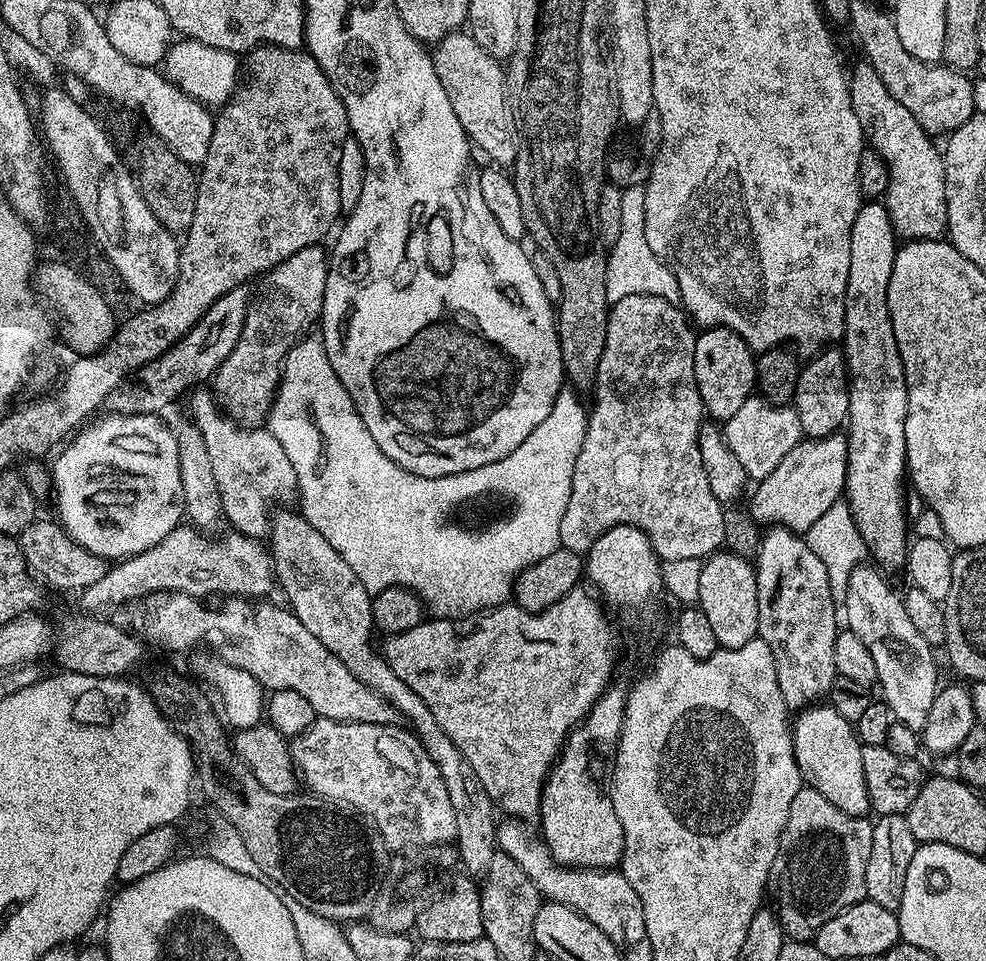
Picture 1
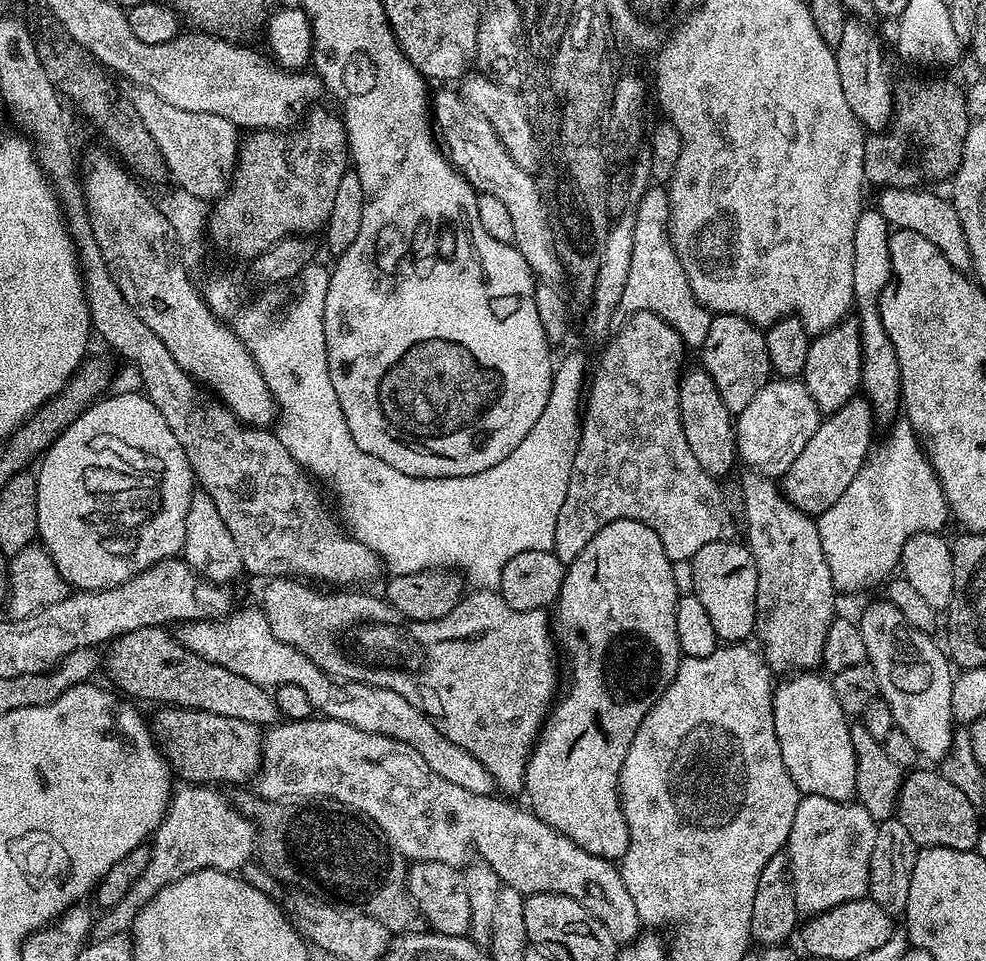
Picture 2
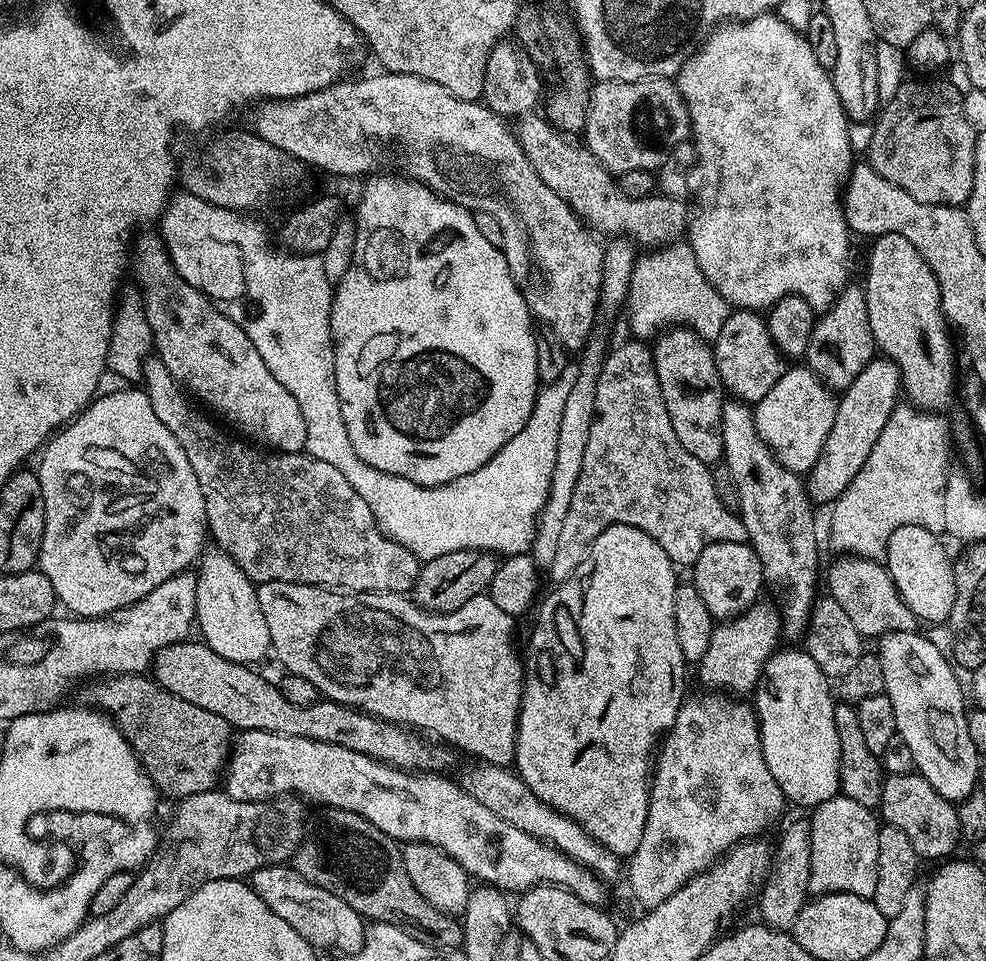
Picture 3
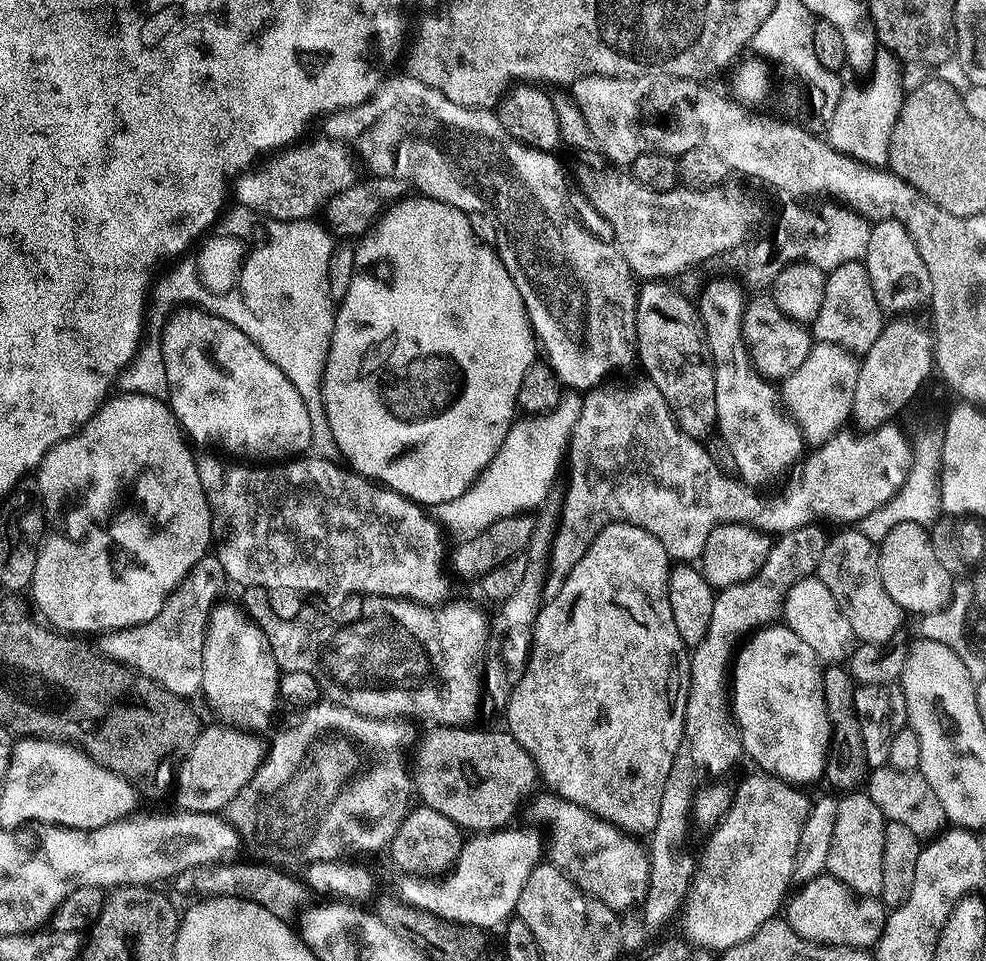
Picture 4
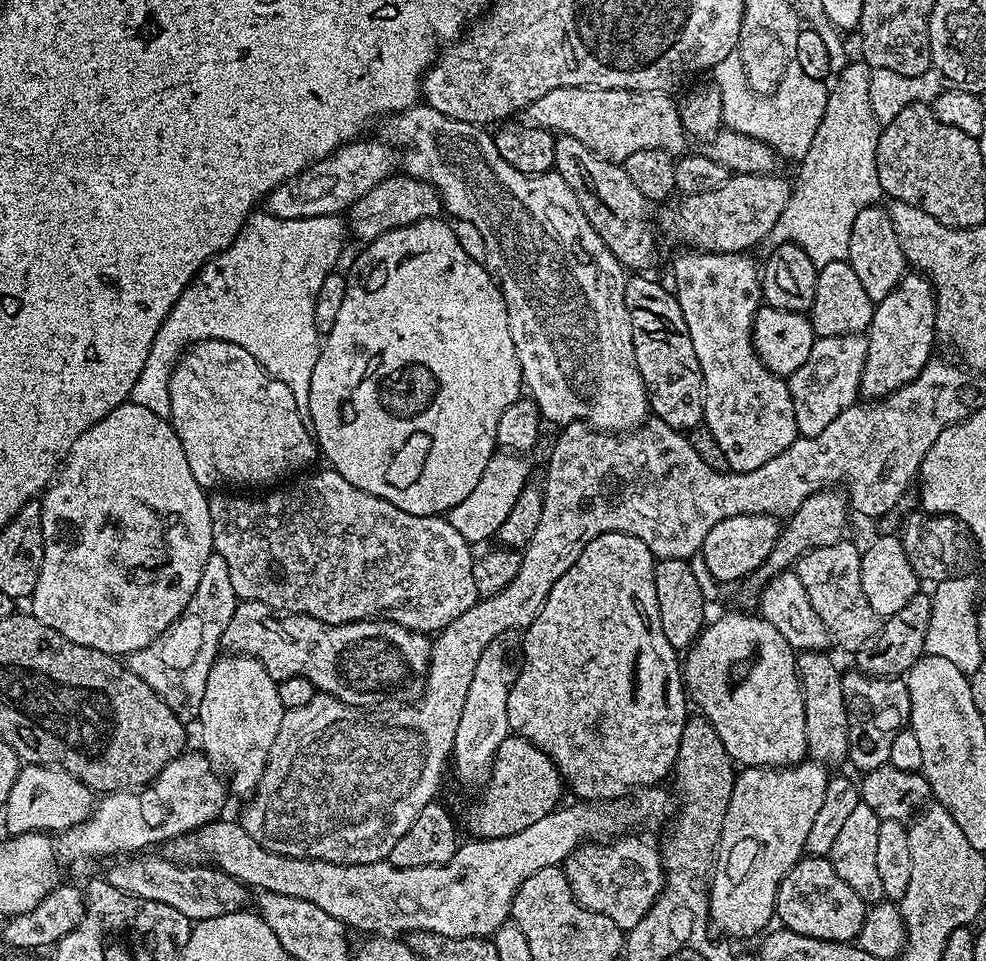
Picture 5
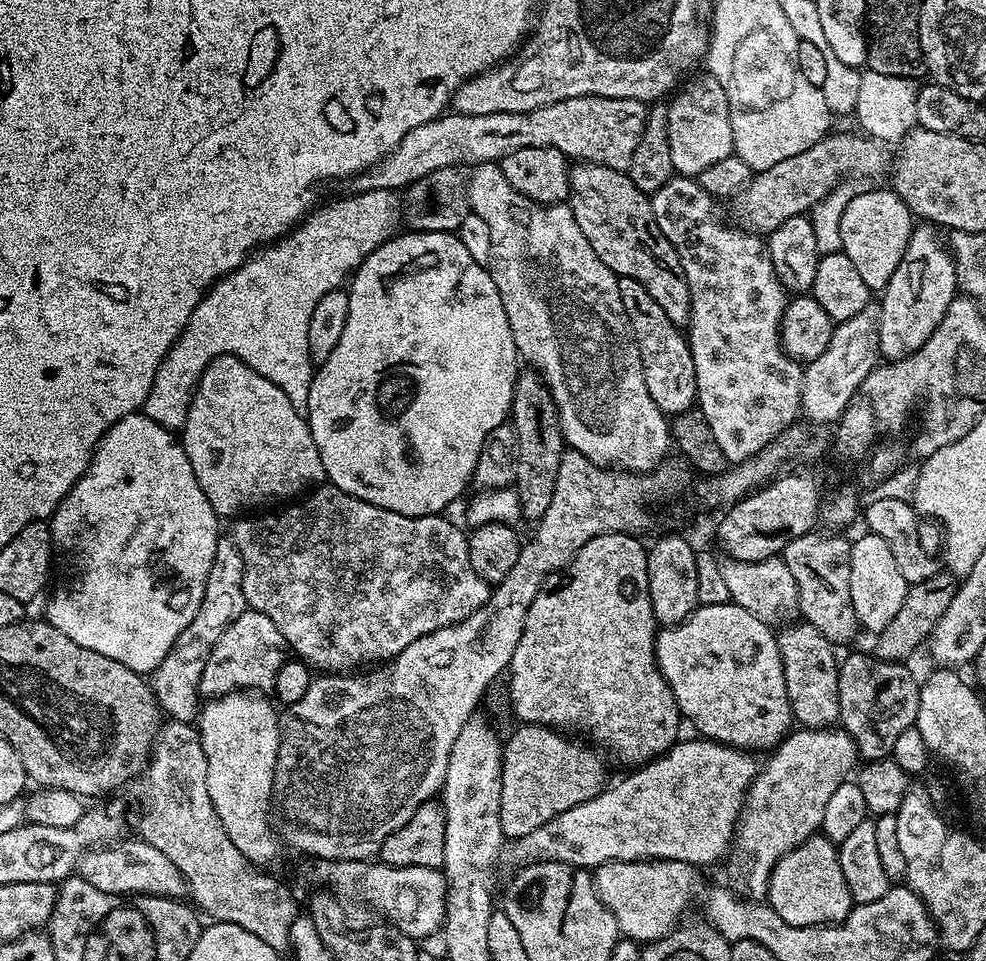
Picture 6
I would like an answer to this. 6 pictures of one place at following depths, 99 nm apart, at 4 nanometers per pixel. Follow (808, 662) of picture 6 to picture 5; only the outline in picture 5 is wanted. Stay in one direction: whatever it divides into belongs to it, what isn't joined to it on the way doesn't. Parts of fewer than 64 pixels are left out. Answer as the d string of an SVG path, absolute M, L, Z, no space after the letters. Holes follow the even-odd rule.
M804 650L796 657L796 669L800 675L800 683L804 685L804 713L806 714L806 736L808 738L807 755L815 763L825 766L844 764L848 759L848 719L846 718L846 702L842 698L841 669L836 669L834 661L824 650Z

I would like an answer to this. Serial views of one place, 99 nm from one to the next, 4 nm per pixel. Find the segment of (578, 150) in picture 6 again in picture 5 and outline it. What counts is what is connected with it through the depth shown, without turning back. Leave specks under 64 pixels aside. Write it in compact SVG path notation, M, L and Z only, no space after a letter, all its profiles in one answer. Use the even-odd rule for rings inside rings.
M558 87L557 90L550 90L549 94L544 94L542 98L538 98L531 104L530 107L525 109L525 119L532 124L535 128L546 128L556 134L570 136L576 138L583 145L586 145L592 152L598 154L604 160L608 160L612 163L623 164L627 160L628 156L631 156L635 152L646 149L664 149L671 154L681 153L684 149L684 138L686 139L686 131L682 124L682 118L680 116L681 109L677 104L677 101L672 100L672 96L665 92L640 92L640 91L628 91L625 88L574 88L574 87ZM355 140L341 145L332 155L309 164L299 176L280 184L273 191L274 198L265 197L265 211L269 215L284 219L345 213L358 198L364 197L374 186L393 175L398 166L398 152L391 143L388 145L382 142L362 141Z

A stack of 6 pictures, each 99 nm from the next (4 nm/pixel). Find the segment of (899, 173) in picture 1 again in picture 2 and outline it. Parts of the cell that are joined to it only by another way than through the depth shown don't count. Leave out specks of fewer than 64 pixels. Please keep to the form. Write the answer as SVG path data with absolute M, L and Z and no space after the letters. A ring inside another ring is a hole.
M860 18L849 19L846 31L842 33L842 42L835 48L838 62L838 79L842 82L842 94L846 94L846 102L850 110L854 110L854 118L858 118L861 128L869 133L882 132L894 120L894 84L888 81L888 68L884 65L884 56L880 53L880 44L876 36L867 28L865 21Z

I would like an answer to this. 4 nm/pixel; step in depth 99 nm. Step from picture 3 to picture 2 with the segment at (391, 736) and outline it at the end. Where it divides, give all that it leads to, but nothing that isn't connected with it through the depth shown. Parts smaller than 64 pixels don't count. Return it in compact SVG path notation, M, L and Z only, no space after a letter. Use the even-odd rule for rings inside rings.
M164 626L143 628L128 632L124 636L118 636L111 641L106 652L106 668L108 664L108 676L117 684L125 697L133 701L157 700L160 706L175 706L178 708L195 708L197 712L209 712L210 714L222 714L226 718L242 718L242 722L272 726L281 719L281 712L276 705L276 697L269 689L250 682L250 678L242 678L242 674L234 674L226 670L226 666L218 666L206 658L192 652L187 643L179 644L168 633Z

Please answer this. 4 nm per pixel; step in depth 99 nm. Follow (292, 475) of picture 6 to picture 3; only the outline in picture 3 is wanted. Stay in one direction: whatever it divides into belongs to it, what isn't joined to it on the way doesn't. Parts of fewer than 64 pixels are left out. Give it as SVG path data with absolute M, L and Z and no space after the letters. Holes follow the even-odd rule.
M155 238L140 252L140 257L135 257L134 268L136 264L136 280L144 287L144 296L142 295L142 307L146 318L148 319L148 331L151 339L154 341L154 348L158 351L158 358L163 361L166 370L170 370L170 374L174 379L179 380L185 389L196 391L195 399L197 401L205 400L213 413L221 412L226 419L232 424L237 424L241 428L245 437L251 438L253 441L259 442L265 449L279 450L282 452L302 452L304 451L304 443L308 435L306 434L306 422L302 418L302 410L298 410L298 402L294 402L294 394L290 394L290 390L286 390L286 386L282 386L282 382L278 382L278 378L274 378L274 374L270 374L270 370L266 366L266 362L262 362L262 354L258 354L258 350L254 346L254 342L250 342L250 338L242 329L229 318L227 314L220 311L203 292L199 292L194 286L190 286L186 281L176 273L176 266L172 263L169 249L166 247L163 239Z

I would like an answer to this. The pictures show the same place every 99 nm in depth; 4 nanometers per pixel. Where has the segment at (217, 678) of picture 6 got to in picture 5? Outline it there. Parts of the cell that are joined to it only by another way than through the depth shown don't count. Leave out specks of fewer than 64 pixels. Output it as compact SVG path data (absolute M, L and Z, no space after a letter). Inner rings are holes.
M241 600L237 603L234 618L230 618L230 626L226 626L220 643L229 653L255 656L278 682L291 676L305 676L314 682L321 693L359 708L371 709L373 706L384 706L380 704L387 700L413 702L421 697L422 688L419 683L416 685L416 679L419 681L428 670L433 641L425 633L415 632L392 618L354 620L351 624L323 624L313 616L285 614L271 608L266 602Z

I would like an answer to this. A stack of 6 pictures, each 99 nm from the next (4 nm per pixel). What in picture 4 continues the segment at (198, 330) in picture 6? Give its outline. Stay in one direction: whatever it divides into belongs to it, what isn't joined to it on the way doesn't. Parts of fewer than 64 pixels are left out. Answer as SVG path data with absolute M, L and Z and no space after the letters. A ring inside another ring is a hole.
M230 208L199 241L196 257L181 272L172 272L161 282L160 293L156 301L154 296L146 312L146 332L152 335L152 340L141 339L135 355L121 369L119 391L134 396L167 397L164 359L156 337L163 332L164 321L170 315L168 304L191 302L238 326L238 330L294 382L294 390L302 394L302 402L306 402L310 414L315 455L335 457L336 442L324 408L324 367L336 321L328 281L333 233L321 223L315 224L312 218L280 221L252 209Z

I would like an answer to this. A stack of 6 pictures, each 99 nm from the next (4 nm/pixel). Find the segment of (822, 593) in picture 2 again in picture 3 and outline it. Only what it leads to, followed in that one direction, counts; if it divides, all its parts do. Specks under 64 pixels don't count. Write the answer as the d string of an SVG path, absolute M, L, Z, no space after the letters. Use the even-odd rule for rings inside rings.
M725 399L722 406L722 442L722 464L732 471L732 484L736 487L736 500L740 503L738 515L748 531L747 543L758 554L758 562L762 562L765 581L780 588L784 595L778 600L783 635L803 637L807 633L808 620L812 617L812 609L818 599L816 571L820 568L820 552L816 549L816 520L812 517L814 508L808 499L805 481L797 473L786 470L786 466L782 466L774 453L762 442L756 429L753 409L743 400Z

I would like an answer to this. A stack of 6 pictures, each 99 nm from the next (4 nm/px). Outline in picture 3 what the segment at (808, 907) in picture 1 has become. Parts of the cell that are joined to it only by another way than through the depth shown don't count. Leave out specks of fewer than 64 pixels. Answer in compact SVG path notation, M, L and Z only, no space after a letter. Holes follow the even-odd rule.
M842 794L822 802L811 809L810 870L808 891L813 897L845 892L871 897L878 882L878 834L881 825L876 824L873 809L862 806Z

